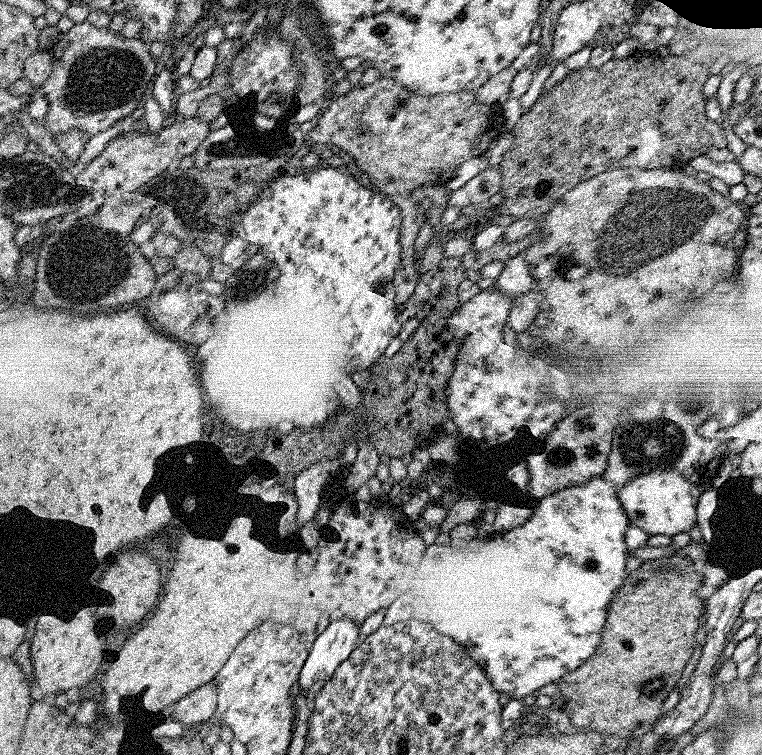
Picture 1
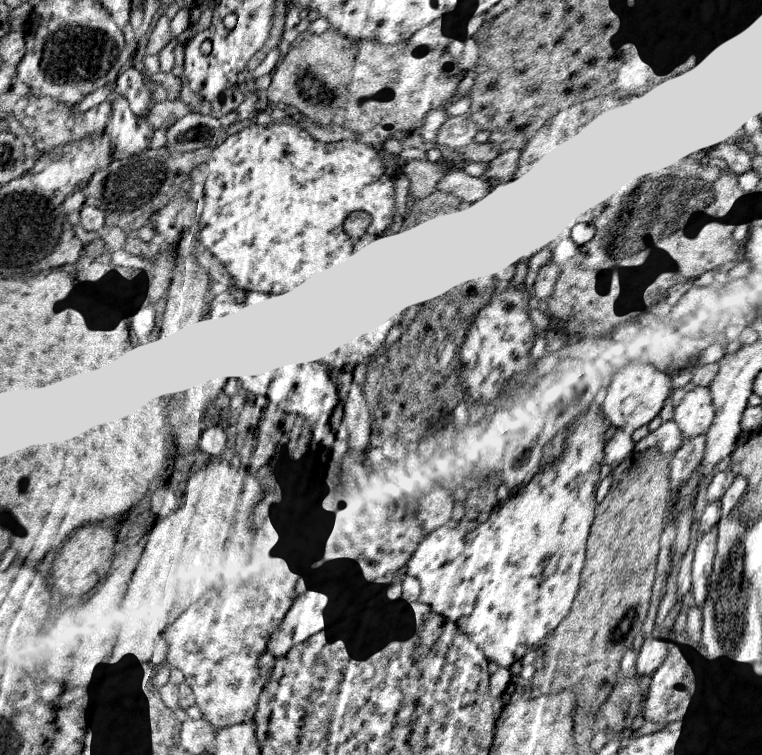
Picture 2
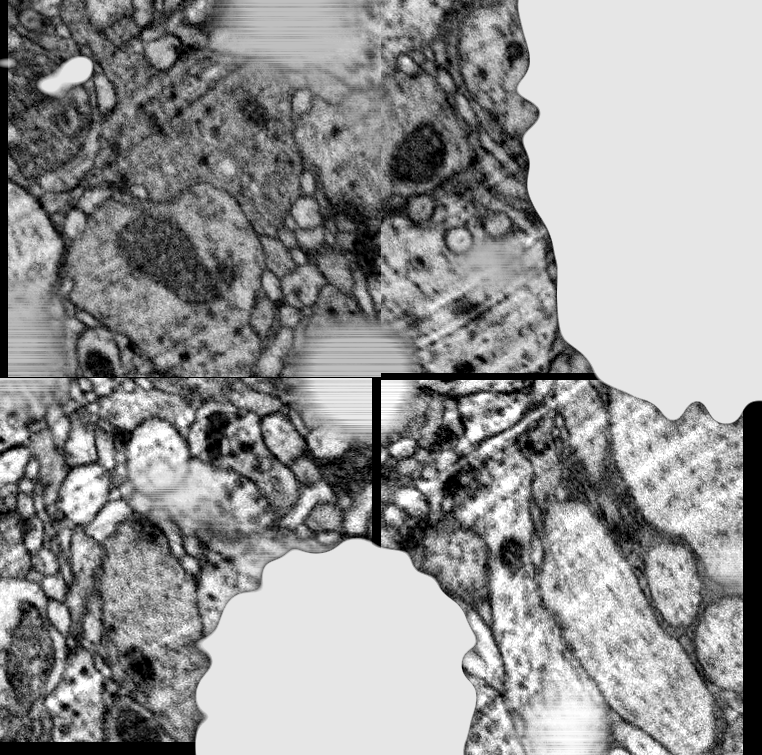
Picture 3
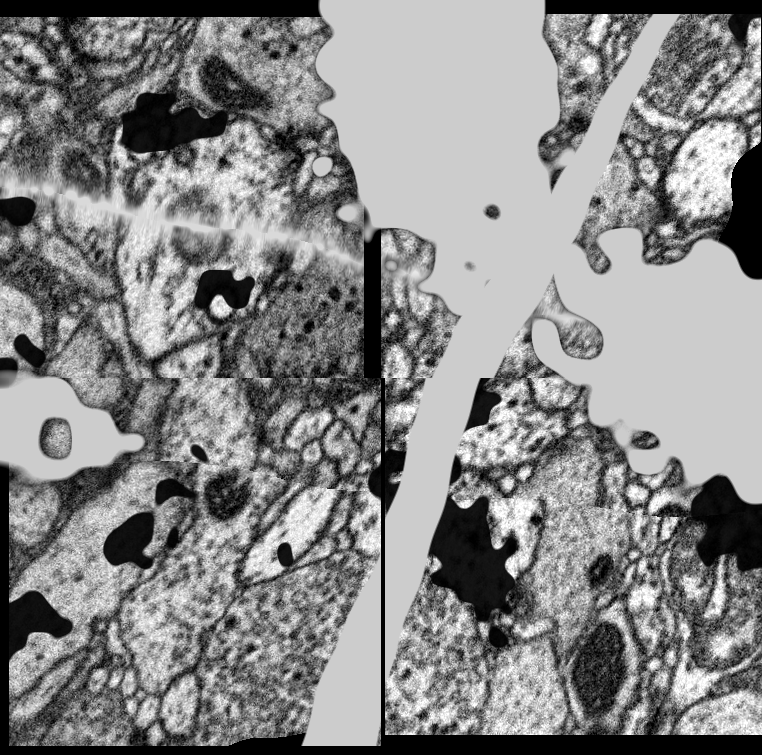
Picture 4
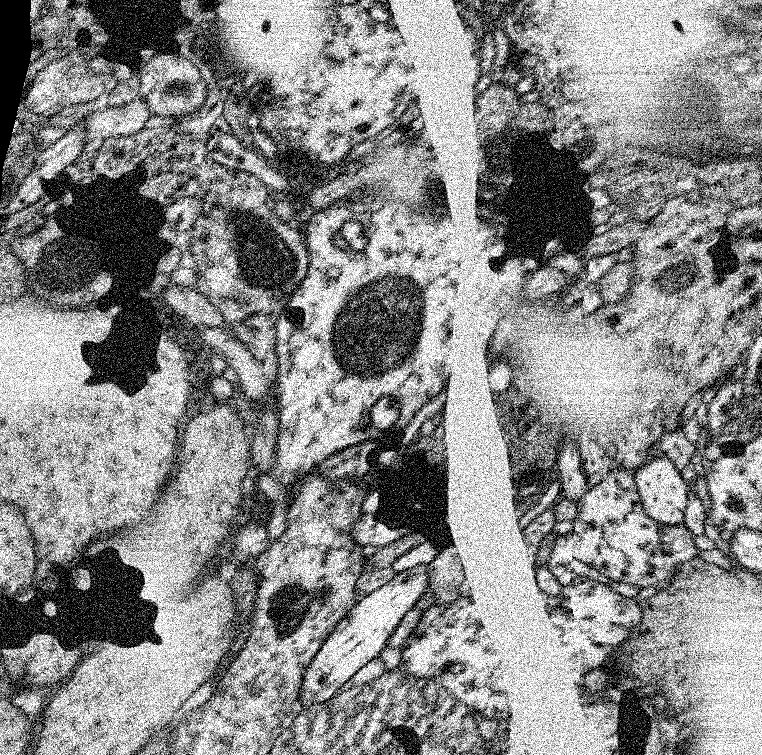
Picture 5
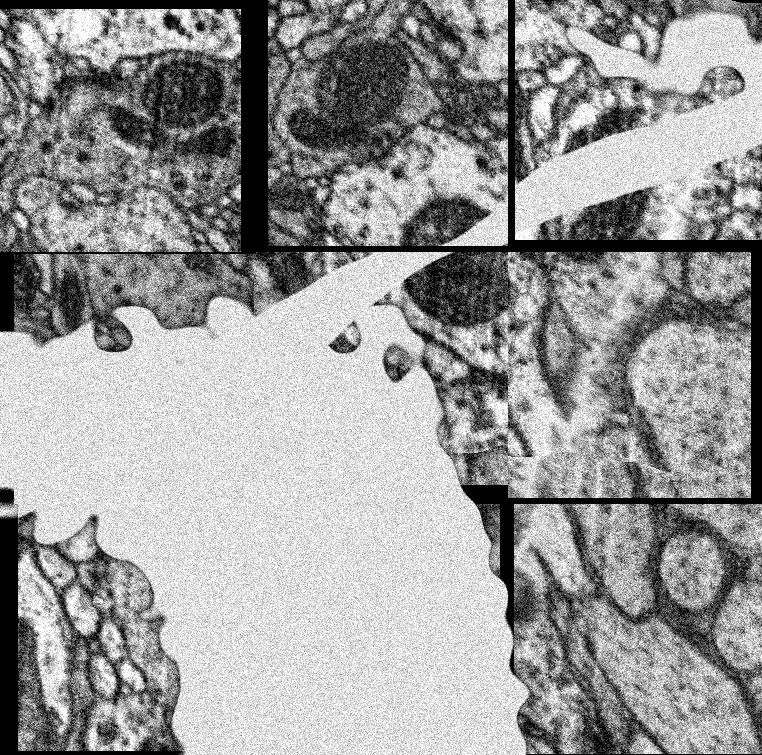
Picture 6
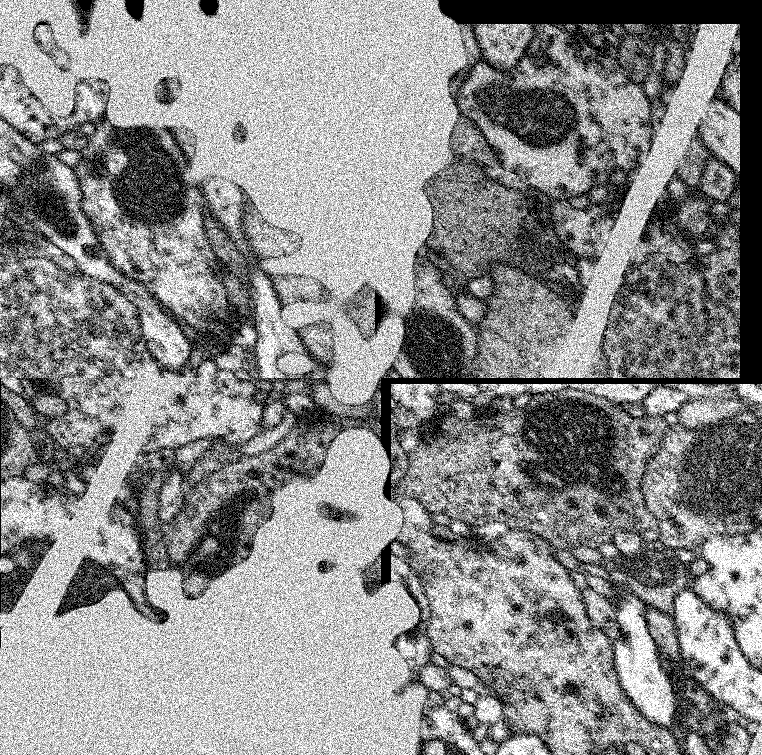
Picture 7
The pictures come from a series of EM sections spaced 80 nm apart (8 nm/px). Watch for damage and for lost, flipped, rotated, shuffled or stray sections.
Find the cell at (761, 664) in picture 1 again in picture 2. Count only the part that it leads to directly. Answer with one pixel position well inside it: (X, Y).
(737, 617)

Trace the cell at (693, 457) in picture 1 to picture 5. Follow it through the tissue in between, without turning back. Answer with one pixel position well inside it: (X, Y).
(677, 448)

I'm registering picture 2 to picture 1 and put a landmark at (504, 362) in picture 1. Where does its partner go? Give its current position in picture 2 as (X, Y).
(503, 329)

